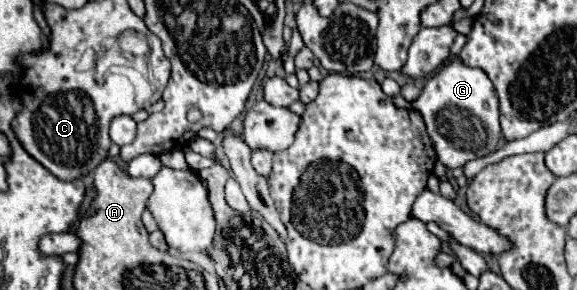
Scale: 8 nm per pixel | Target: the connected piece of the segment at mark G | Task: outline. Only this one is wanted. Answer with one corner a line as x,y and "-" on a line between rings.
453,60
427,80
421,96
411,106
423,116
437,160
443,166
461,168
465,162
497,150
497,142
501,138
499,100
493,82
483,70
469,68
461,60

